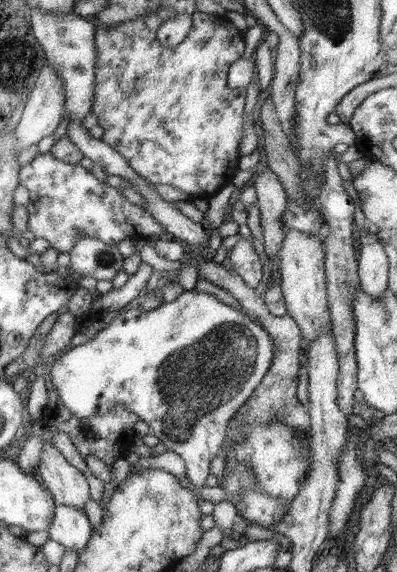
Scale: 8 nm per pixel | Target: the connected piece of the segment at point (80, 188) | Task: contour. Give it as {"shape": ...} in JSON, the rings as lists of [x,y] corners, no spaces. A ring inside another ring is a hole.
{"shape":[[[51,151],[36,154],[33,160],[20,168],[20,184],[30,192],[28,230],[37,238],[44,238],[57,253],[69,252],[81,235],[95,237],[109,245],[132,236],[139,239],[155,238],[165,232],[140,205],[133,204],[121,194],[121,189],[101,181],[80,163],[59,160]]]}

